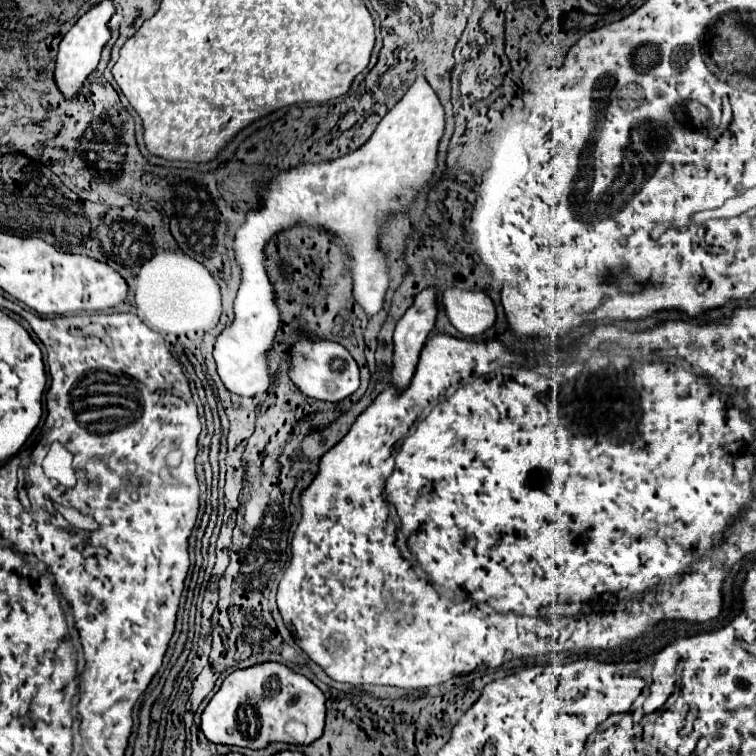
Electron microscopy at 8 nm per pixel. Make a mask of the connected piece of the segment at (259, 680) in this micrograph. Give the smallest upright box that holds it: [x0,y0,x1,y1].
[202,662,326,750]

